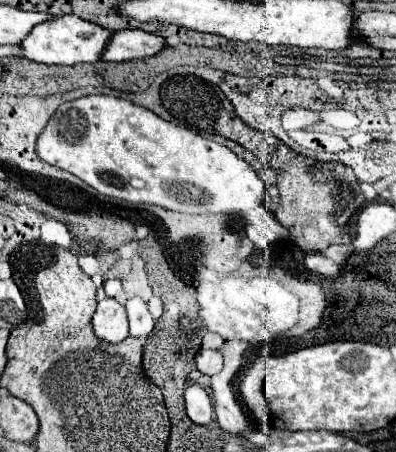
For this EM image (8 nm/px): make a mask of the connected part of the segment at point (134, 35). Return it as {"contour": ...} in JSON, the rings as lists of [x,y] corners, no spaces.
{"contour":[[[121,30],[111,36],[107,42],[101,60],[105,62],[127,62],[135,58],[145,58],[157,54],[165,48],[165,40],[157,34],[149,34],[143,30]]]}

